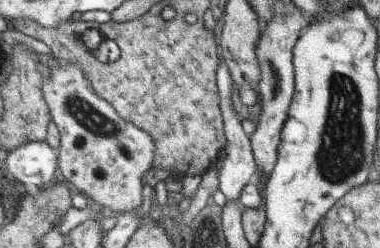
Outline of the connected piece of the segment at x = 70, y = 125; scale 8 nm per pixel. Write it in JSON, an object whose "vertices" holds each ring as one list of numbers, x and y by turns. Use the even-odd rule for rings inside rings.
{"vertices":[[63,62,56,68,50,68,48,75,49,78,44,78,43,90,50,106,50,113,53,115,53,122,61,133,61,146,58,148,59,169,66,181,75,191,83,193,94,206,112,210,114,215,142,207,144,201,142,177,150,171,157,159,155,137,149,131,122,117,113,103,96,91,93,83,78,65]]}

